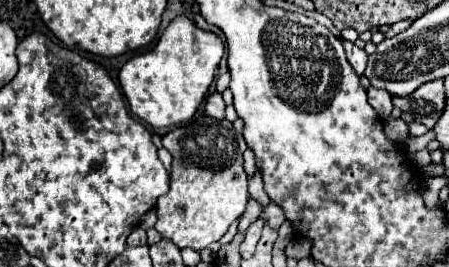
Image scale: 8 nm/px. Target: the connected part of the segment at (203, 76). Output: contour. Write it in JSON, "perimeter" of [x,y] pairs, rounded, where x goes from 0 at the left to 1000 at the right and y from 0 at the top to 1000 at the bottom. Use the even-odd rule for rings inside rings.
{"perimeter":[[[414,60],[388,67],[361,120],[347,180],[334,202],[290,217],[263,277],[290,412],[343,479],[379,479],[423,449],[463,352],[494,202],[499,165],[481,127],[445,112]]]}

